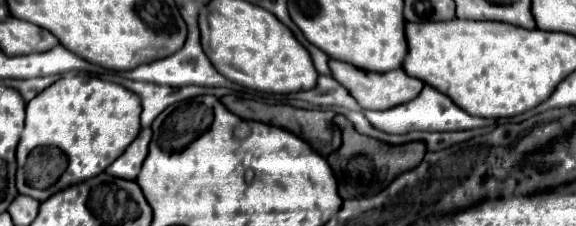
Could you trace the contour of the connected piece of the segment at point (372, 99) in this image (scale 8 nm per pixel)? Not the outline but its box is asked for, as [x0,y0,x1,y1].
[328,59,424,111]

